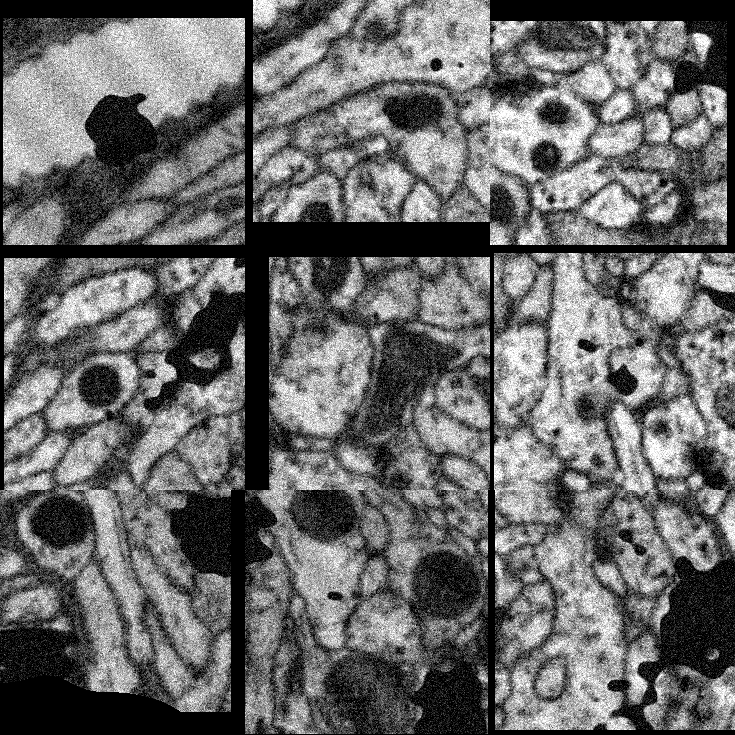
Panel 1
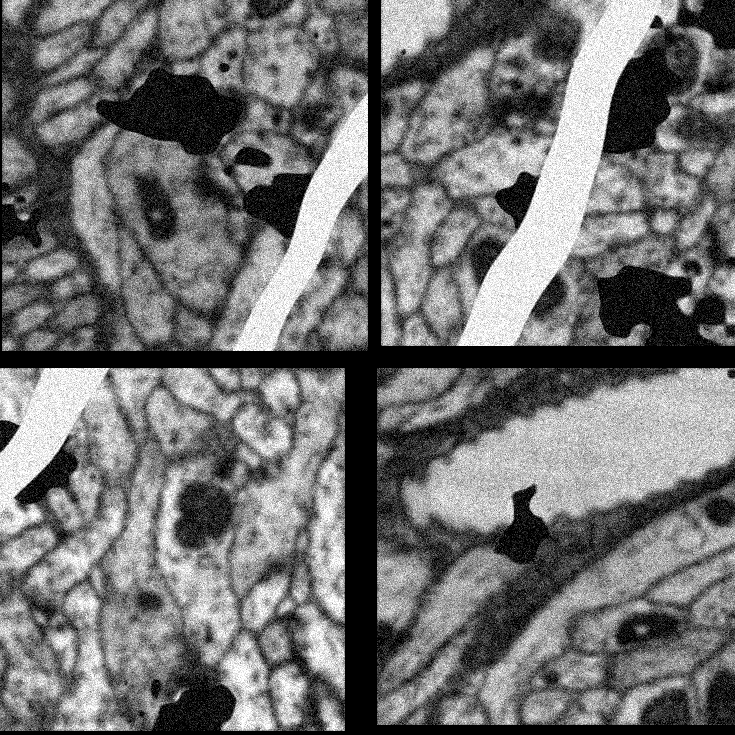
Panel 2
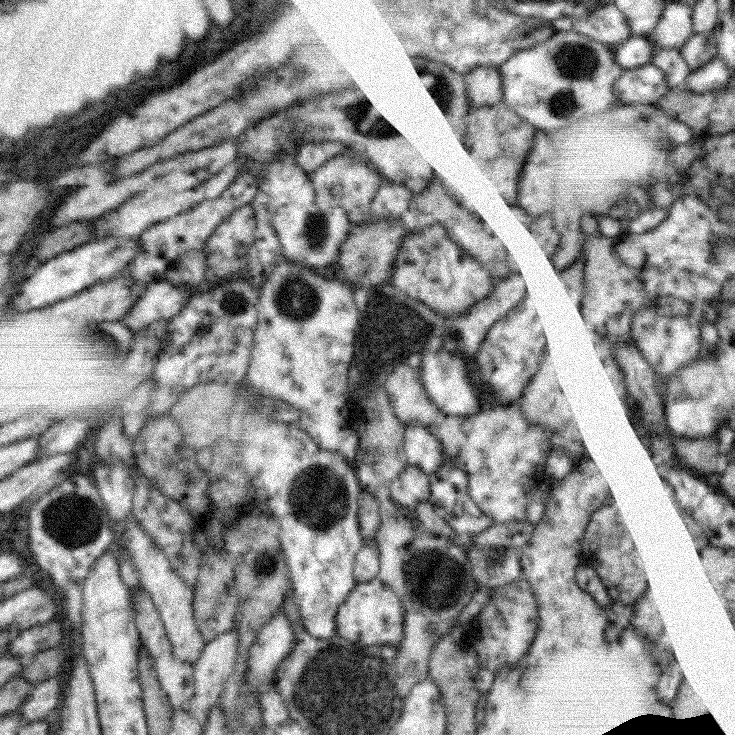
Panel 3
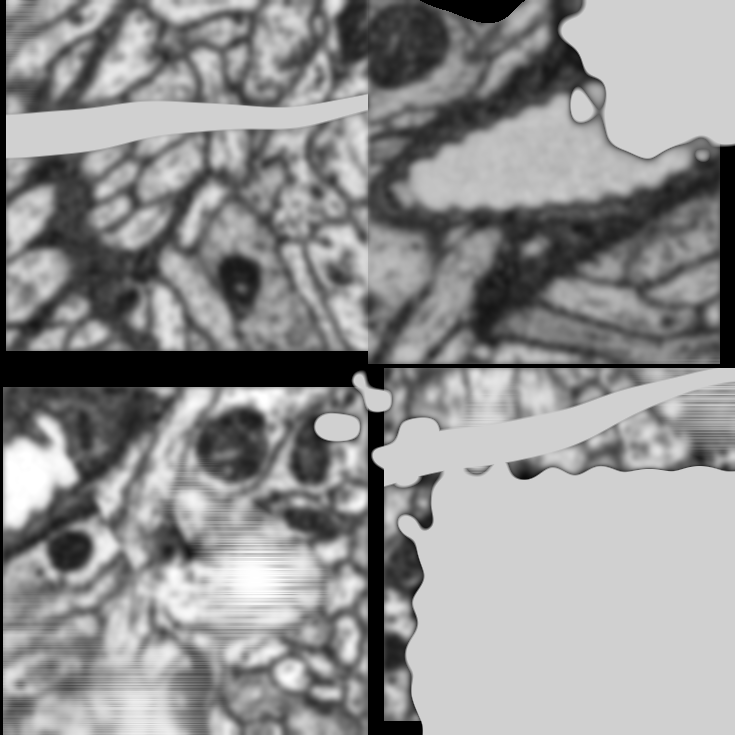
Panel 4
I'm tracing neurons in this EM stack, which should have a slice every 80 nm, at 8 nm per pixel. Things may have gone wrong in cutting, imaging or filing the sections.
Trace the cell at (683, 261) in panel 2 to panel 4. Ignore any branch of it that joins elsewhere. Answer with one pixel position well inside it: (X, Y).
(345, 650)

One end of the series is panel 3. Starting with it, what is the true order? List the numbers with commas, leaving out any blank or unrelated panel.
3, 1, 4, 2

